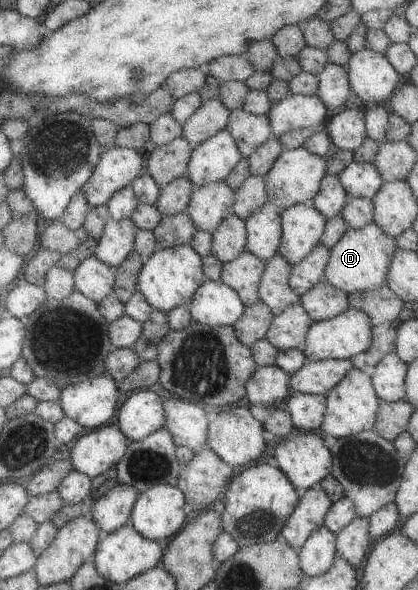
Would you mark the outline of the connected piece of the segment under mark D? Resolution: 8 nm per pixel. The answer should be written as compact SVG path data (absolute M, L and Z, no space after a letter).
M374 222L361 228L348 228L329 249L323 280L346 295L379 288L385 283L386 268L395 249L394 238L385 234Z

